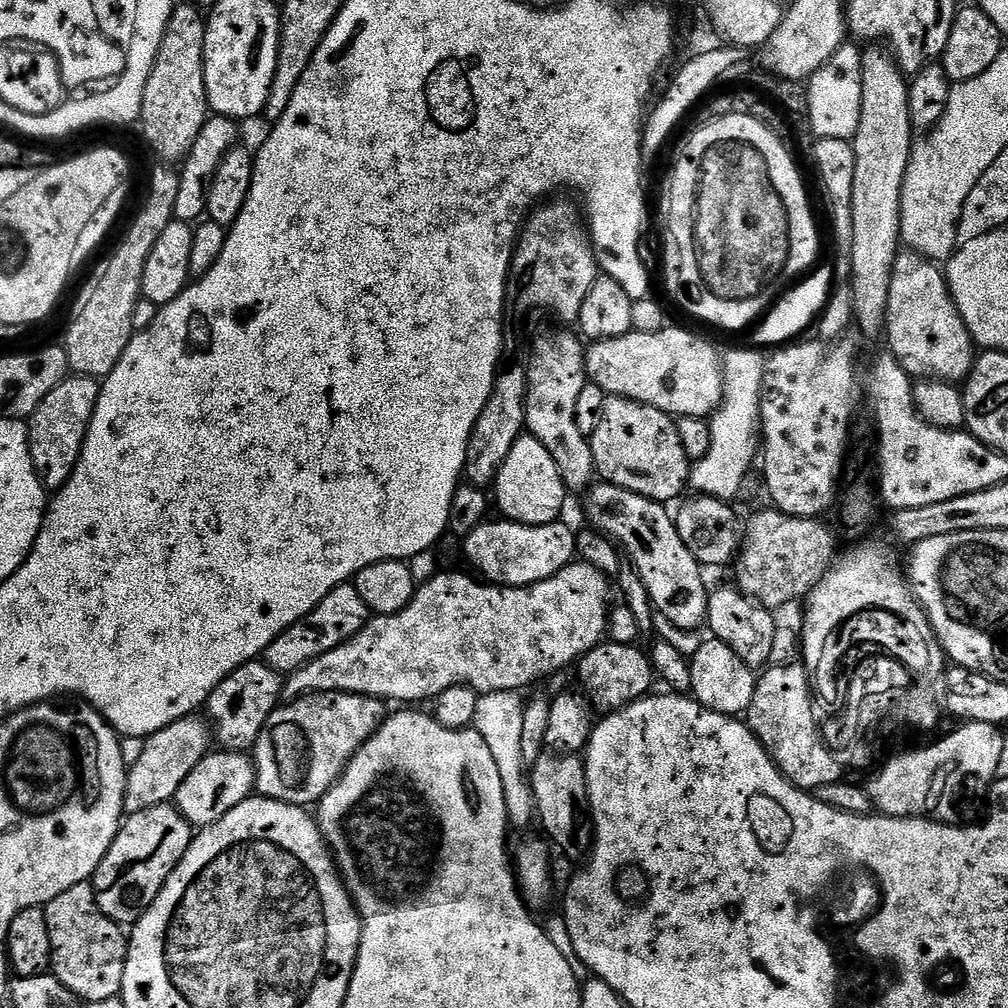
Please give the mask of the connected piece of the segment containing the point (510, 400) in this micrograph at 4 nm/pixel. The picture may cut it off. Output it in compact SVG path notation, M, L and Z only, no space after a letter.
M520 365L503 367L496 375L491 396L477 413L475 426L469 431L464 472L473 487L486 488L495 481L497 471L513 448L513 442L524 430L524 396L527 392L527 371Z

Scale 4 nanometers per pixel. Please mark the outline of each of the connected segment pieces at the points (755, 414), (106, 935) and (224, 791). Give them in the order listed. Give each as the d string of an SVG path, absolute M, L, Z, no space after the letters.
M754 350L725 353L723 359L724 385L728 387L727 404L721 405L709 419L709 445L689 471L689 485L701 495L712 496L725 503L735 501L744 478L755 458L757 461L763 441L763 386L767 376L767 359Z
M91 883L69 884L60 891L46 904L54 974L69 992L77 997L85 996L88 1002L119 997L124 986L129 937L100 909L101 901Z
M211 751L184 780L174 797L175 805L196 826L215 824L232 808L245 803L256 788L257 767L243 751Z

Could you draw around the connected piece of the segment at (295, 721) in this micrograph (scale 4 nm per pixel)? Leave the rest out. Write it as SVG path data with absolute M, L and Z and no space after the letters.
M344 691L305 693L295 700L298 701L284 712L292 725L284 724L280 730L284 734L292 733L288 744L290 749L308 748L310 762L304 778L309 794L320 798L339 780L341 767L352 759L382 724L386 706L375 697Z

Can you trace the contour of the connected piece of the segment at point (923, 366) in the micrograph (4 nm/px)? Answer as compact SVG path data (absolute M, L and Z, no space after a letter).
M911 250L901 251L894 262L888 295L887 336L896 363L909 377L920 382L959 385L967 381L976 363L977 345L952 301L943 271L933 261Z

